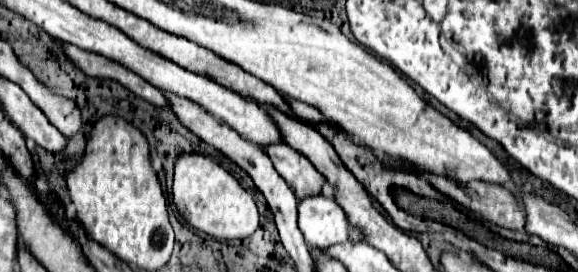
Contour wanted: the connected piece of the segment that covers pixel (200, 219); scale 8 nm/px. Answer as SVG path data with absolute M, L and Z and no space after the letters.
M197 153L181 155L175 163L173 203L191 227L197 227L217 239L245 239L251 237L259 225L259 211L251 193L245 191L239 181L213 159Z

